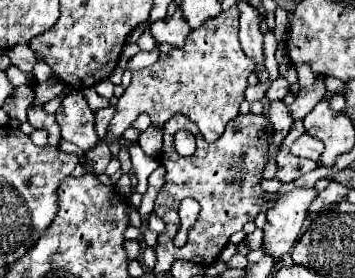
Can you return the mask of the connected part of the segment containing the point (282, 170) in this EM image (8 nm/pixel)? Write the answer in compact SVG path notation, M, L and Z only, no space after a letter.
M281 146L279 154L277 154L277 174L275 180L279 182L293 182L299 176L303 176L305 172L315 170L319 164L313 160L303 160L303 158L295 158L287 146Z

